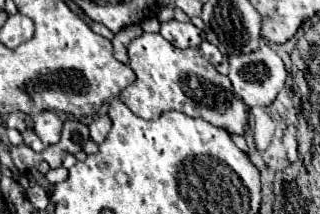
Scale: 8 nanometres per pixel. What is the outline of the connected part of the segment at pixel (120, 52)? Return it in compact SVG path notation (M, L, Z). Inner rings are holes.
M127 26L127 28L123 28L121 32L117 32L115 34L115 38L111 40L113 42L113 56L119 60L119 62L127 62L127 46L129 46L129 42L135 38L135 36L139 36L143 30L139 28L139 26Z

